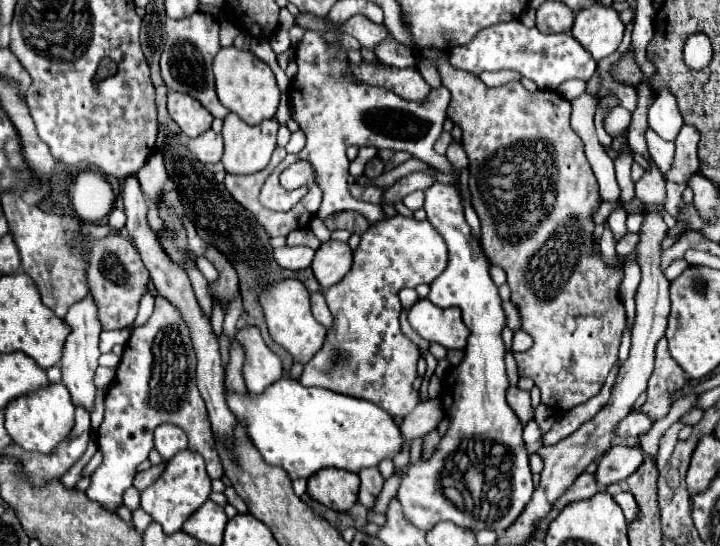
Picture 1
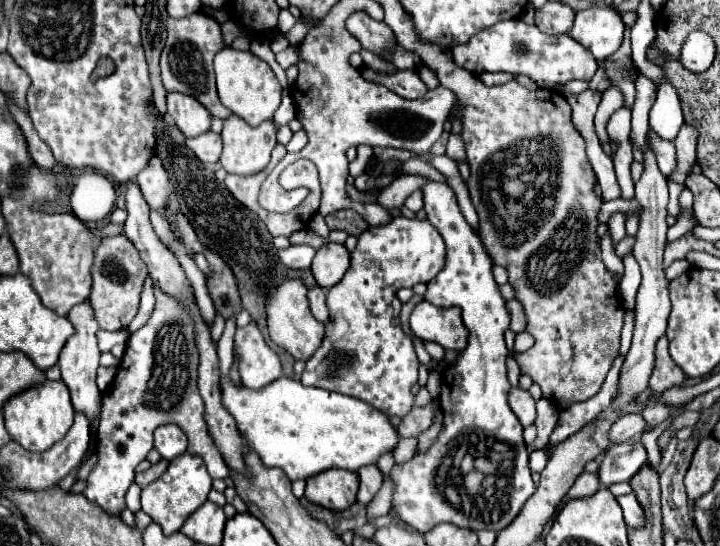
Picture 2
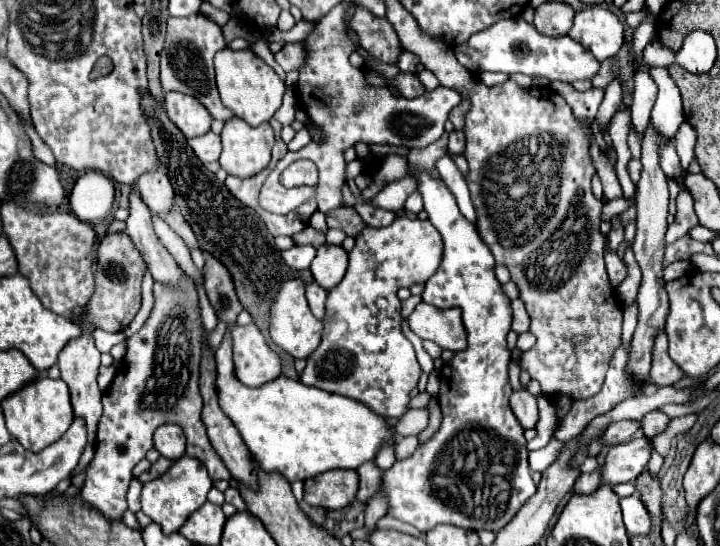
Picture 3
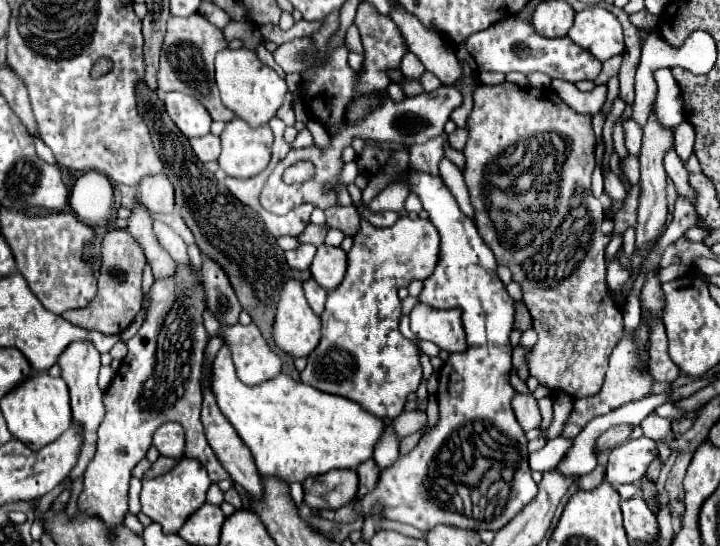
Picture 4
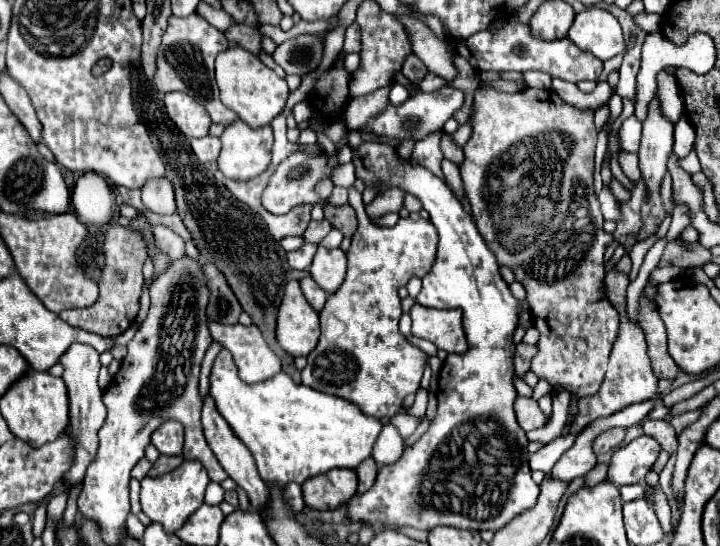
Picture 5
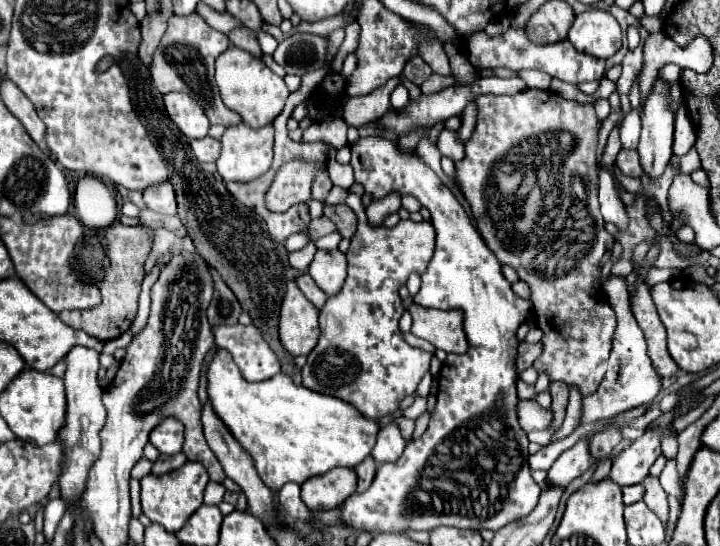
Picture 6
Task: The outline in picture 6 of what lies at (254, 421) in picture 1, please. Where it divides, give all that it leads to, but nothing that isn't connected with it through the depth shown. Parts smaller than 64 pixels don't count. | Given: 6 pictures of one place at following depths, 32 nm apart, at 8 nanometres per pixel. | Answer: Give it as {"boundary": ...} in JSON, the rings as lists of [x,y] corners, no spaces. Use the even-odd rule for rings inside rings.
{"boundary":[[[218,350],[218,354],[214,356],[214,360],[210,364],[208,398],[210,398],[216,414],[222,418],[222,422],[232,432],[232,436],[254,458],[254,464],[256,464],[256,470],[260,474],[262,482],[274,492],[280,490],[286,482],[304,484],[308,478],[324,474],[332,468],[358,466],[366,456],[370,456],[370,452],[376,444],[376,436],[380,432],[378,420],[364,418],[352,404],[348,404],[344,400],[314,392],[306,386],[296,386],[292,382],[292,378],[286,374],[276,374],[274,378],[268,378],[264,382],[246,382],[240,376],[228,350]]]}

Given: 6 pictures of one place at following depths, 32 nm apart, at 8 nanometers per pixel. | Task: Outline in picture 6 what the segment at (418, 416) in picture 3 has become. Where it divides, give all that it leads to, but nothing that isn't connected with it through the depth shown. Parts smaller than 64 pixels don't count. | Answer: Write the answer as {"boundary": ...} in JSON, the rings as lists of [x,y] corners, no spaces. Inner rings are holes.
{"boundary":[[[396,416],[396,418],[394,418],[394,424],[398,424],[400,434],[404,436],[404,440],[410,440],[410,436],[412,436],[412,432],[414,432],[414,420],[404,418],[404,416]]]}

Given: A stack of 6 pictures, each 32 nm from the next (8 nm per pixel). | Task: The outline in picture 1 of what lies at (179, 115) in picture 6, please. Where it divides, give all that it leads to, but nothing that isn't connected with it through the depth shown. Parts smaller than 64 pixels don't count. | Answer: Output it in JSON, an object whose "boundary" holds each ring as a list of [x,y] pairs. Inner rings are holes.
{"boundary":[[[180,92],[168,94],[168,114],[188,138],[196,138],[202,132],[210,130],[210,124],[214,120],[198,100]]]}

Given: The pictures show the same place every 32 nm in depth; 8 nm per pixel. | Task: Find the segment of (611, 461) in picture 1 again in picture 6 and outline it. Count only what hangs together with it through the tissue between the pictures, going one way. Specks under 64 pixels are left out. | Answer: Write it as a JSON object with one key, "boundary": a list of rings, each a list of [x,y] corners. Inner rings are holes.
{"boundary":[[[646,432],[612,458],[610,480],[618,486],[640,484],[648,476],[650,466],[656,462],[660,452],[660,434]]]}

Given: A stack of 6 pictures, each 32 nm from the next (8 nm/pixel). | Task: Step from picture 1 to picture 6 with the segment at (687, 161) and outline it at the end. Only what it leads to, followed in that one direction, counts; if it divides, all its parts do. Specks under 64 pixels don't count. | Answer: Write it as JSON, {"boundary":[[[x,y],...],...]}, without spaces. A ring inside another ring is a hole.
{"boundary":[[[684,108],[676,114],[676,130],[674,130],[674,154],[682,156],[686,154],[696,141],[696,130],[692,128],[692,122],[688,120],[688,114]]]}

